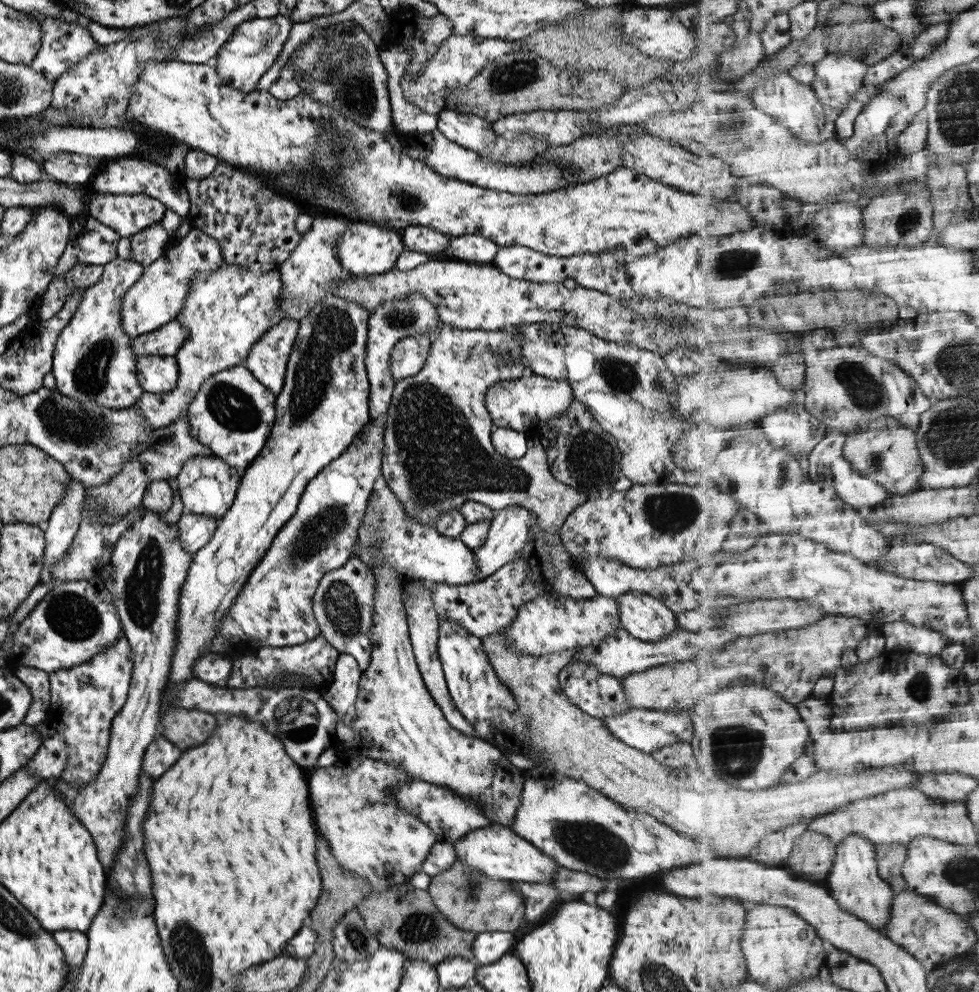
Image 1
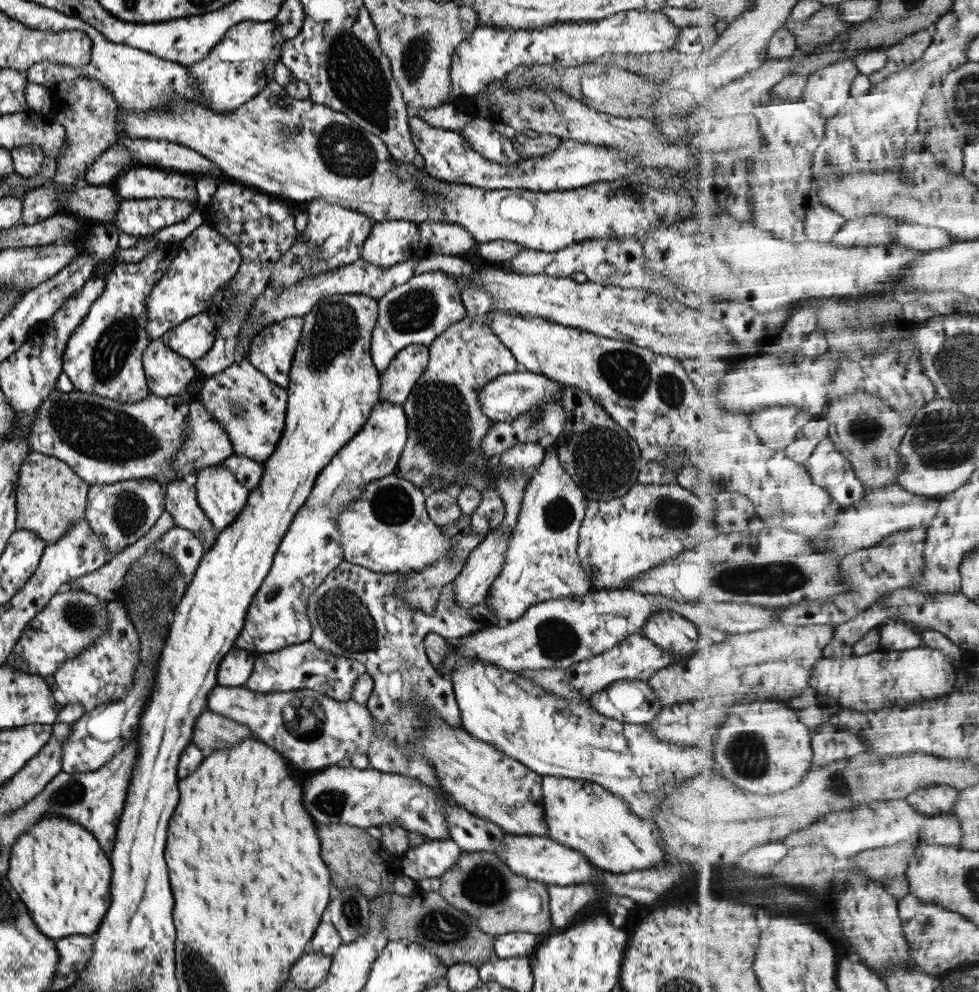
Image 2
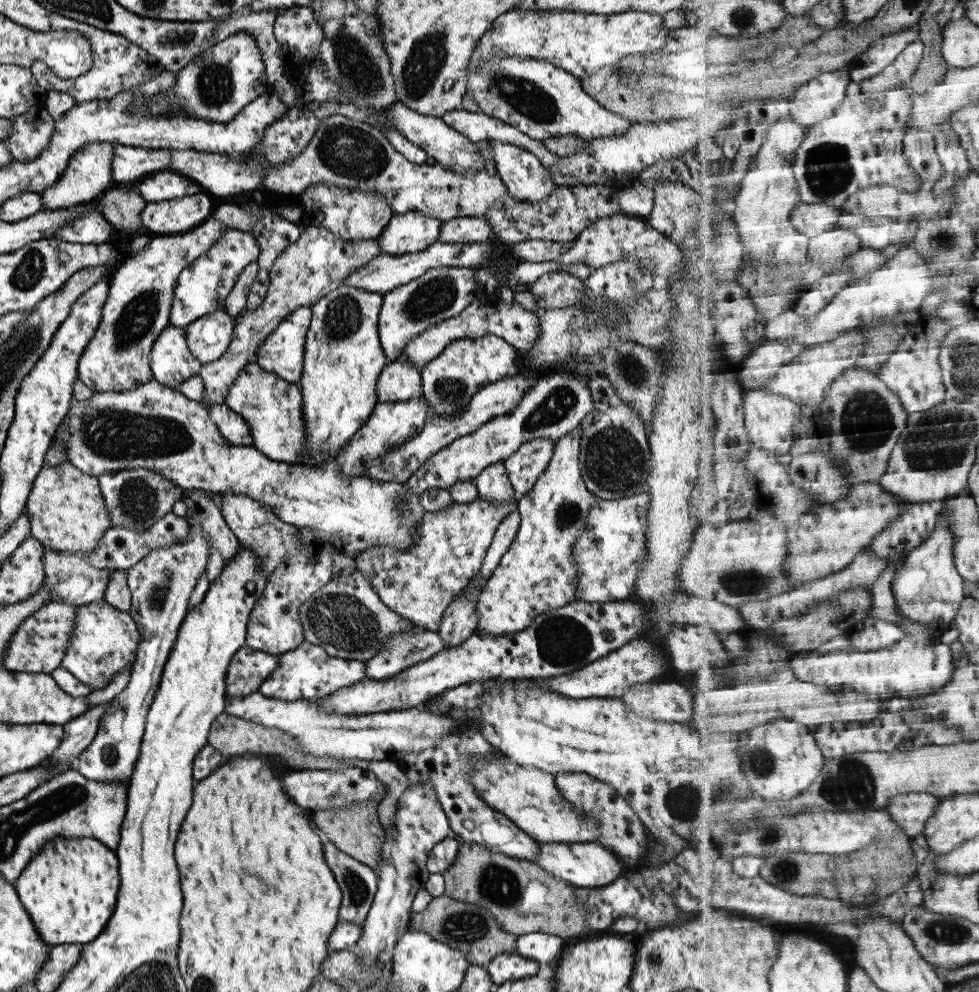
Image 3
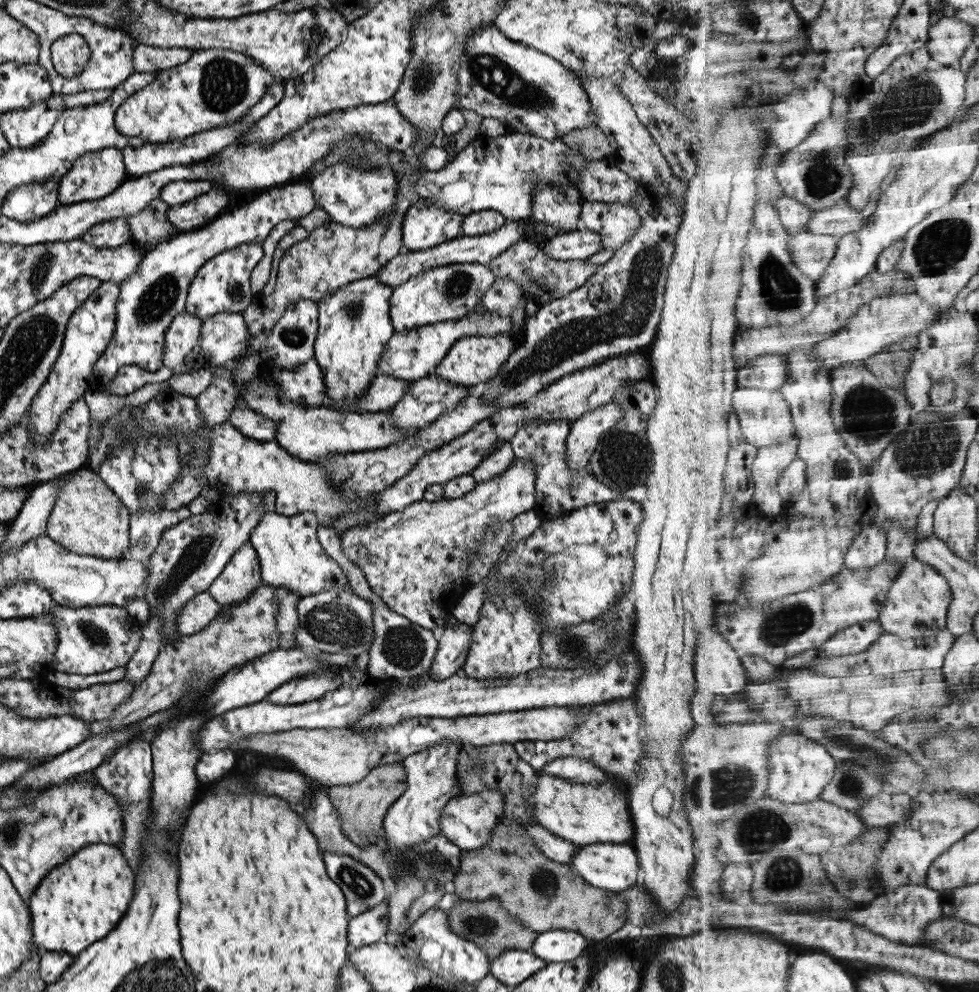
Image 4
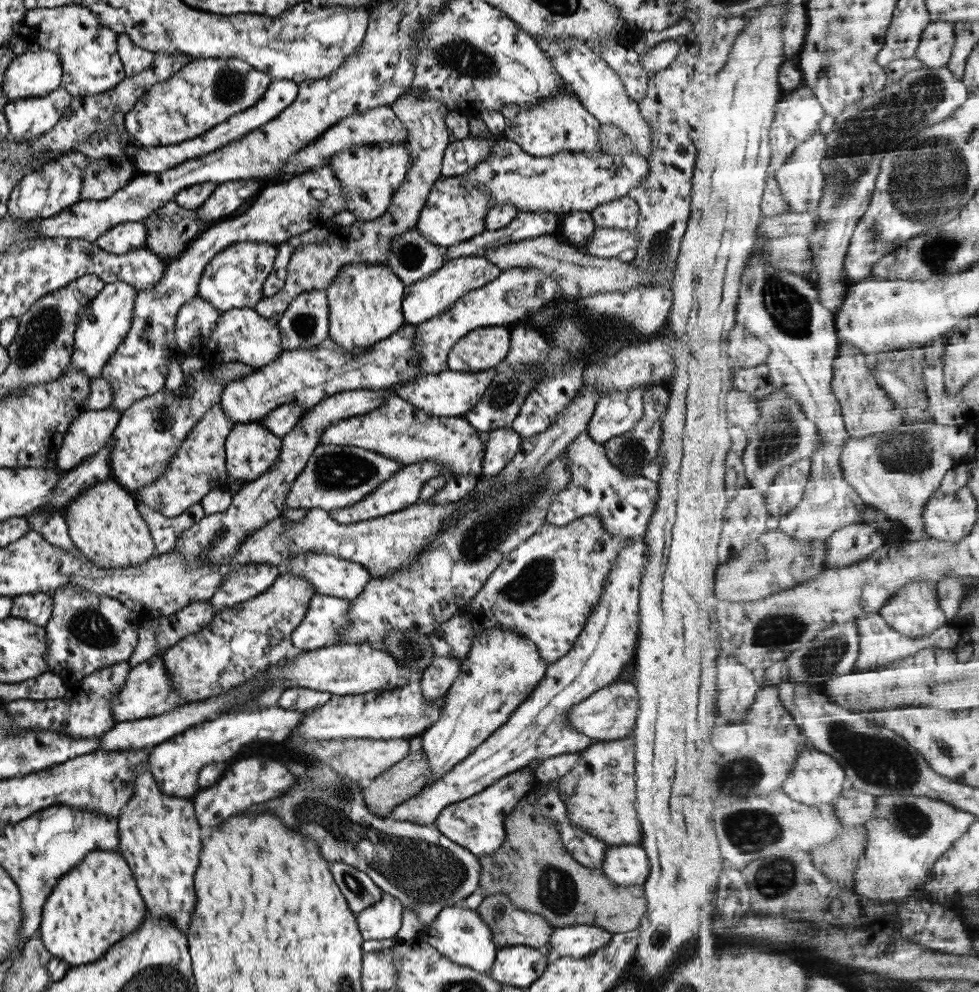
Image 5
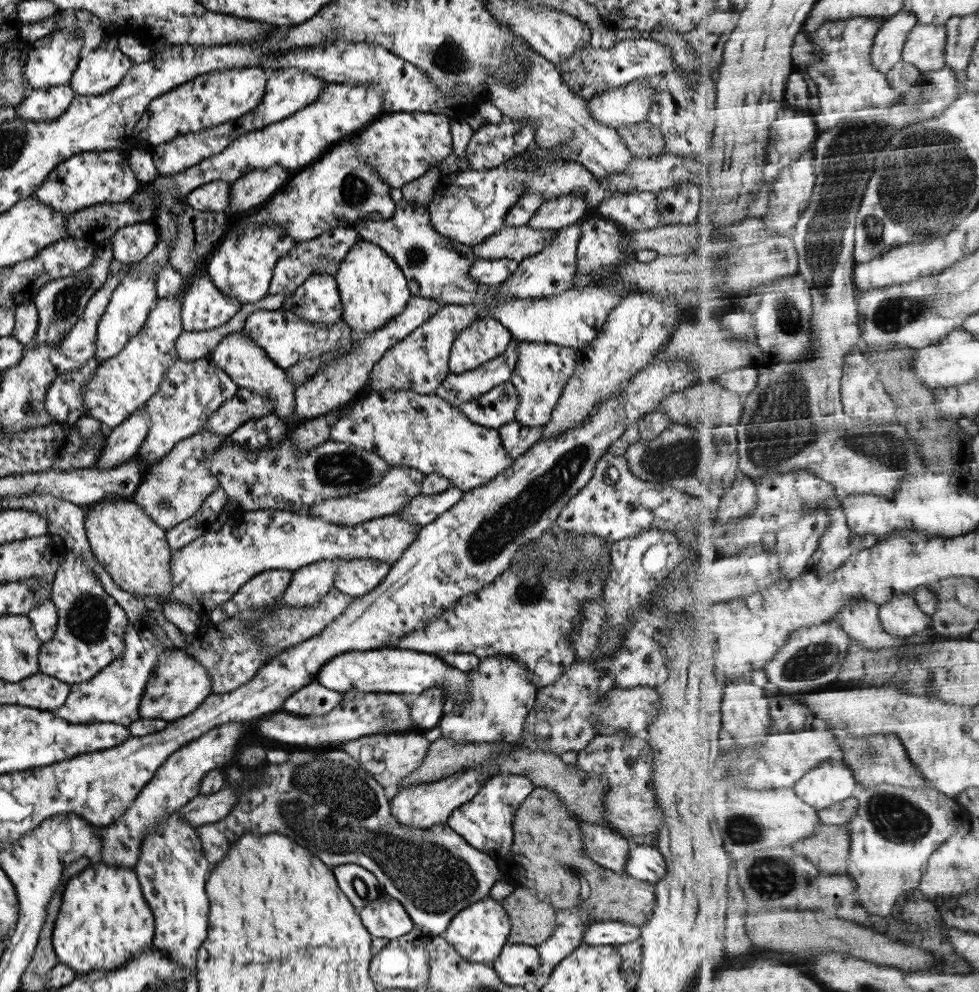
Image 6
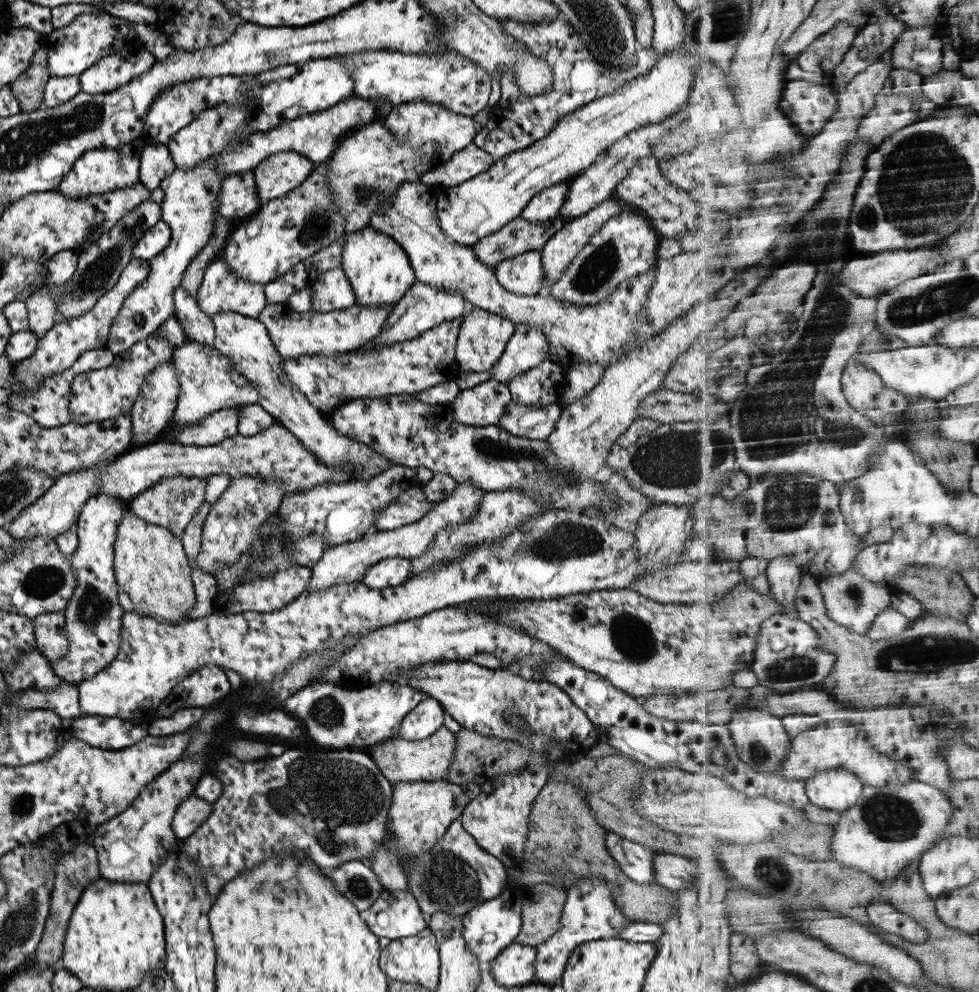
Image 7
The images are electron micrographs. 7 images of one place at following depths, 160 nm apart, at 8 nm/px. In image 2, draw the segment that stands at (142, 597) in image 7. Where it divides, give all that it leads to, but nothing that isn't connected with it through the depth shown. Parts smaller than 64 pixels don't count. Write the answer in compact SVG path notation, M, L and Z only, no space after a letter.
M31 451L20 462L15 488L15 528L34 532L45 544L54 543L75 521L84 520L90 486L61 460Z

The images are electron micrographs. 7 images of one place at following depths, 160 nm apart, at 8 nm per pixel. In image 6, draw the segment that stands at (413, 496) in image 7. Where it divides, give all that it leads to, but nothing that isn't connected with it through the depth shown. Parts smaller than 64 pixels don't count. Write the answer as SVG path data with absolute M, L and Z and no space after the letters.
M452 485L439 494L423 495L420 493L409 499L409 502L401 510L395 512L395 515L422 527L436 520L436 516L445 510L451 509L462 494L459 488Z

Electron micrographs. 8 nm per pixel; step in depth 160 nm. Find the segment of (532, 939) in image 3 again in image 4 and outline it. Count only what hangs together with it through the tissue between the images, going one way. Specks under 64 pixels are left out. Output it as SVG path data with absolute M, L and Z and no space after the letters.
M547 930L537 933L530 951L547 963L563 963L578 958L591 940L572 930Z

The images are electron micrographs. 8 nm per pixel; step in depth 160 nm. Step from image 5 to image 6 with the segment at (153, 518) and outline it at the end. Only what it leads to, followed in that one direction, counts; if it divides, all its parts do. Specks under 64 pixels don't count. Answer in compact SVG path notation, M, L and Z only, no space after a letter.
M217 486L217 489L205 498L187 520L182 520L178 525L164 529L165 540L170 549L176 551L178 548L189 544L194 538L211 530L212 524L218 518L222 506L227 500L229 499L225 491Z

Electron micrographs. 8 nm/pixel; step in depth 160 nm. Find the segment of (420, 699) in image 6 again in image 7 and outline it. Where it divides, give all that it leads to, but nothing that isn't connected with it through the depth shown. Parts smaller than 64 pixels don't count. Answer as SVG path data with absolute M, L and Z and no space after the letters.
M424 698L405 715L395 737L408 741L427 738L442 726L443 713L443 709L434 698Z

